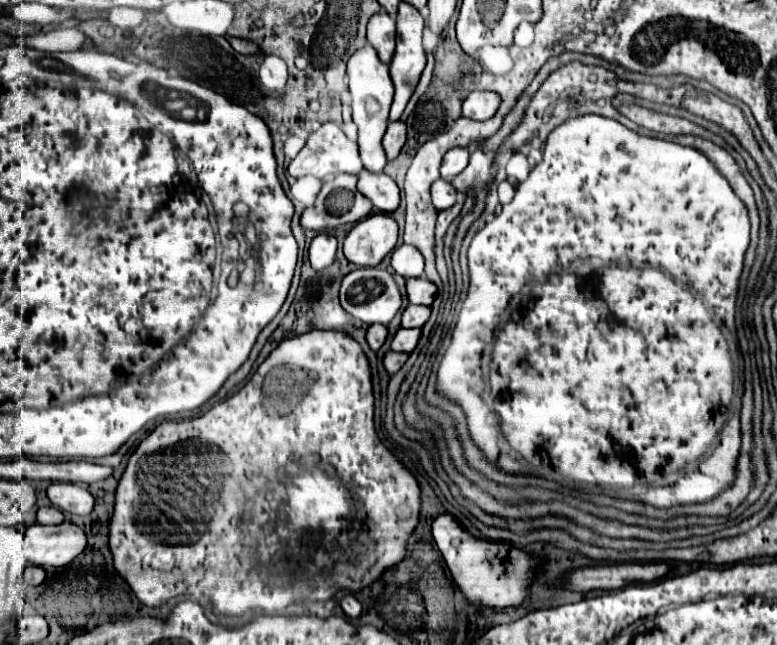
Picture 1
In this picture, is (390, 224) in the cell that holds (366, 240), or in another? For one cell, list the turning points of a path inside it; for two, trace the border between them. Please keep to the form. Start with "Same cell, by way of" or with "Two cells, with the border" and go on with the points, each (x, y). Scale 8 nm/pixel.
Same cell, by way of (377, 228)

